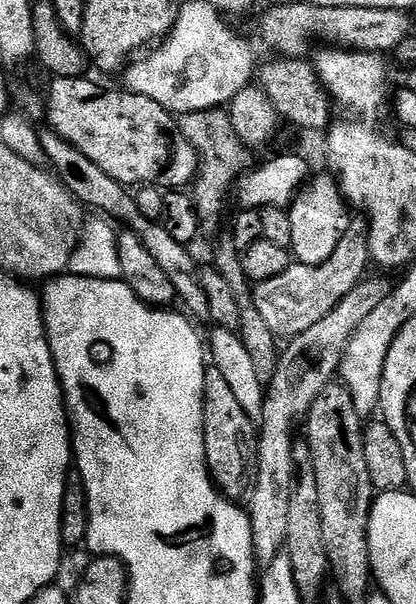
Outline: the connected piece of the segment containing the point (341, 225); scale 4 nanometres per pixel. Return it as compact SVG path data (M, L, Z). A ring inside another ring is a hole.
M323 173L309 180L294 196L289 204L290 221L292 223L292 245L289 250L299 263L318 266L328 261L351 222L351 216L346 216L348 204L342 198L342 190L338 188L335 176Z

